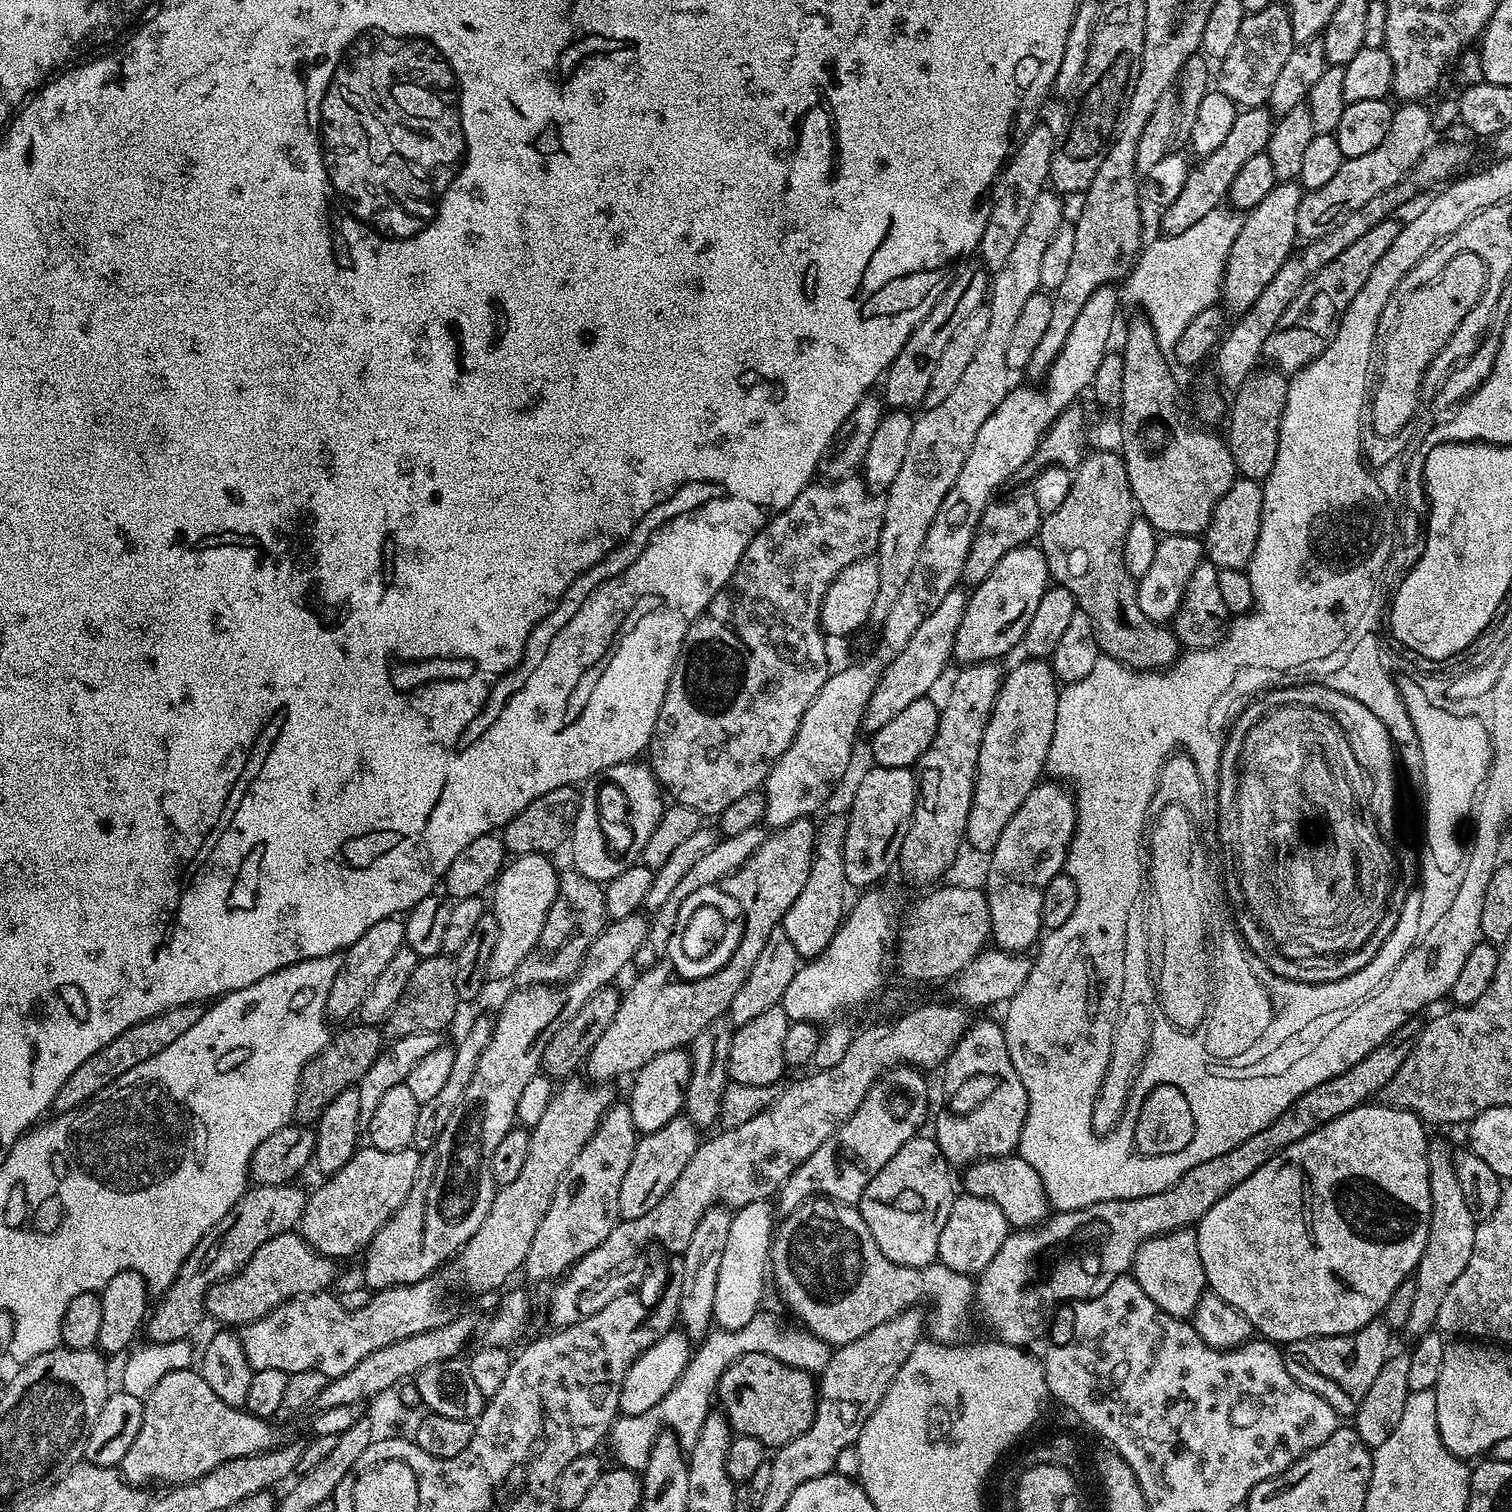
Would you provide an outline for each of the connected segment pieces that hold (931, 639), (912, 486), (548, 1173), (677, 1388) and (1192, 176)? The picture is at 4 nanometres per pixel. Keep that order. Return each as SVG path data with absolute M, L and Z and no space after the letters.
M953 590L946 594L946 598L942 598L941 604L934 609L934 614L930 614L930 618L926 618L926 622L922 622L918 630L914 630L914 638L906 642L906 650L902 650L902 654L898 654L898 658L894 658L894 662L886 666L878 686L874 686L870 694L870 702L864 711L862 728L865 733L871 734L882 730L882 726L886 726L886 722L890 722L894 714L910 706L910 702L928 696L931 688L939 682L948 660L953 659L954 638L958 634L962 614L968 605L969 593L960 591Z
M1045 190L1034 198L1034 206L1030 206L1030 218L1026 218L1026 226L1022 226L1022 234L1006 258L1006 266L995 271L990 280L990 295L986 301L988 310L988 325L986 334L982 334L982 342L978 344L978 350L974 352L974 358L970 358L970 366L966 366L958 386L950 390L950 395L938 406L924 408L912 421L910 430L910 446L906 446L906 459L902 462L902 470L898 470L898 478L894 478L892 485L886 490L884 500L884 525L880 535L880 544L877 546L874 559L878 562L878 595L874 597L874 610L871 623L879 626L884 623L886 614L894 607L894 601L902 586L906 586L906 578L910 578L910 570L914 570L914 562L918 562L918 550L922 550L922 542L926 542L926 532L930 530L930 524L934 514L938 514L938 506L942 506L942 498L954 486L954 478L958 478L958 470L962 470L962 462L966 462L966 454L970 454L970 446L974 442L974 434L986 418L994 410L998 410L998 402L1006 398L1010 391L1008 376L1010 369L1006 366L1006 346L1010 346L1010 334L1014 334L1014 322L1018 322L1018 314L1022 314L1022 306L1026 300L1036 292L1041 291L1038 274L1042 267L1042 254L1046 254L1046 246L1050 246L1050 238L1054 238L1054 230L1065 223L1064 204L1061 193L1055 190Z
M568 1078L564 1084L555 1089L552 1100L543 1111L542 1118L538 1124L530 1128L530 1150L526 1154L526 1163L523 1164L518 1178L509 1184L501 1184L497 1187L496 1197L486 1214L482 1218L482 1226L474 1230L474 1234L469 1240L460 1247L458 1255L451 1261L450 1267L456 1275L456 1280L468 1292L492 1292L495 1288L503 1289L508 1279L515 1272L519 1273L526 1262L526 1254L530 1254L530 1242L534 1242L534 1233L538 1231L538 1226L542 1223L542 1218L546 1218L546 1210L550 1210L550 1202L554 1202L554 1190L566 1174L570 1162L578 1158L582 1146L590 1142L596 1127L600 1125L600 1119L605 1112L612 1107L614 1097L612 1097L611 1087L608 1086L589 1086L583 1079Z
M761 1310L754 1318L750 1318L750 1322L746 1322L746 1326L738 1329L717 1327L709 1332L695 1345L678 1382L674 1382L672 1389L651 1410L646 1414L633 1416L620 1414L613 1420L610 1444L612 1440L615 1463L625 1468L643 1470L650 1456L652 1444L663 1428L676 1435L681 1448L690 1450L694 1442L698 1442L698 1430L702 1430L702 1422L708 1417L710 1408L709 1405L704 1405L708 1396L716 1396L716 1385L720 1383L722 1374L735 1360L746 1354L770 1354L795 1368L803 1369L804 1372L823 1372L826 1362L830 1362L833 1349L826 1341L813 1336L803 1327L795 1327L787 1328L786 1325L779 1324L767 1310Z
M1267 107L1241 109L1234 118L1234 126L1230 126L1230 134L1226 134L1222 146L1195 161L1196 168L1194 164L1178 198L1174 198L1174 202L1170 202L1168 207L1159 213L1160 232L1165 236L1178 235L1201 221L1206 214L1219 209L1225 203L1230 182L1234 180L1238 170L1249 158L1267 149L1273 123L1273 115Z

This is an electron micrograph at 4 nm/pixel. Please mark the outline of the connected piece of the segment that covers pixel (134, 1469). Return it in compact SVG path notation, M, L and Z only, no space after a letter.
M191 1367L166 1374L143 1401L142 1426L118 1466L130 1484L148 1486L151 1480L165 1480L168 1486L189 1484L230 1458L266 1452L277 1443L276 1432L265 1417L226 1406Z

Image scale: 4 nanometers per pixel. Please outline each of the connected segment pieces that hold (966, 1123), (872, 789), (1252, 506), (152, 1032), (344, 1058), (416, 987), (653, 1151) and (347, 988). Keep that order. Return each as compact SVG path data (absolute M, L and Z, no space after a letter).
M976 1020L967 1025L956 1048L942 1065L944 1072L944 1109L936 1116L934 1139L949 1165L967 1166L974 1160L987 1160L990 1156L1010 1156L1017 1151L1022 1126L1028 1113L1028 1091L1022 1086L1014 1062L1010 1062L1010 1050L1006 1050L1003 1027L992 1020Z
M869 767L869 772L856 784L856 793L852 796L852 809L846 812L846 842L844 843L844 865L846 866L846 882L853 888L868 890L876 884L897 863L902 838L906 838L906 830L912 821L916 809L916 773L912 768Z
M1237 478L1214 506L1212 517L1202 533L1207 563L1216 569L1247 569L1258 540L1262 512L1262 487L1257 481Z
M203 1003L183 1004L177 1008L166 1010L154 1018L146 1018L142 1022L130 1026L130 1030L122 1030L122 1034L118 1034L118 1038L114 1038L114 1042L102 1046L102 1050L98 1050L98 1054L90 1054L90 1058L86 1058L86 1062L82 1062L82 1066L78 1066L78 1070L74 1070L74 1074L70 1074L70 1078L66 1078L62 1090L58 1090L58 1094L54 1098L52 1108L57 1113L68 1112L71 1108L79 1108L80 1105L87 1103L96 1093L106 1086L110 1086L110 1082L122 1078L122 1074L126 1074L126 1070L134 1070L134 1066L138 1066L138 1062L146 1062L146 1058L158 1054L158 1050L166 1050L166 1046L170 1046L170 1042L176 1041L182 1034L186 1034L186 1030L190 1030L190 1026L194 1026L194 1022L198 1022L198 1018L202 1018L204 1009Z
M349 1023L329 1039L328 1045L304 1067L300 1075L300 1092L296 1096L295 1119L305 1126L315 1125L316 1119L343 1088L355 1088L370 1070L384 1048L381 1031L371 1024Z
M451 955L425 956L414 966L414 974L410 974L410 982L406 982L406 990L402 990L402 998L390 1010L382 1025L385 1037L399 1038L406 1034L426 1034L427 1032L443 1033L444 1028L452 1024L456 1016L458 997L454 990L454 974L456 961Z
M684 1114L666 1122L666 1126L662 1126L662 1130L654 1130L641 1135L636 1142L634 1158L630 1158L630 1166L622 1178L622 1190L618 1190L620 1219L642 1218L642 1214L646 1214L646 1210L658 1206L658 1202L662 1202L666 1190L670 1190L670 1186L674 1186L674 1182L678 1182L678 1174L682 1174L682 1170L686 1170L686 1162L690 1162L690 1158L694 1158L694 1150L700 1142L701 1137L698 1135L696 1125Z
M400 918L374 922L374 926L370 926L370 930L366 930L366 934L362 934L362 938L358 938L358 942L351 944L343 953L338 978L334 978L334 982L330 986L330 994L326 994L327 1019L332 1022L335 1020L351 1021L360 1011L362 998L366 998L366 990L370 990L370 986L374 986L374 981L382 974L382 969L390 963L390 958L394 958L394 954L398 954L398 950L402 947L405 947L404 922Z

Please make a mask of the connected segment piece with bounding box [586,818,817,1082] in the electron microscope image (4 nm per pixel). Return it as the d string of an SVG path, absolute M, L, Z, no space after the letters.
M805 818L790 822L784 828L778 828L767 833L765 840L736 872L731 872L722 881L723 887L730 895L738 900L744 911L744 929L741 940L734 950L732 957L716 973L708 977L697 980L683 980L674 978L674 971L668 962L659 962L652 968L645 968L639 973L637 980L630 989L625 991L620 998L618 1014L614 1014L614 1022L606 1026L606 1034L602 1034L600 1041L590 1050L586 1061L588 1068L587 1079L592 1082L612 1082L615 1076L634 1074L650 1058L662 1054L666 1050L684 1048L691 1045L694 1038L698 1038L701 1030L706 1030L710 1022L721 1019L727 1013L730 1002L734 1002L738 990L742 990L746 978L750 978L750 970L758 962L758 954L762 954L762 946L766 946L766 938L775 928L781 927L786 910L794 903L794 898L798 898L798 893L802 891L802 886L806 886L806 878L810 878L810 866L812 865L812 855L816 849L817 825L811 824L811 819Z

